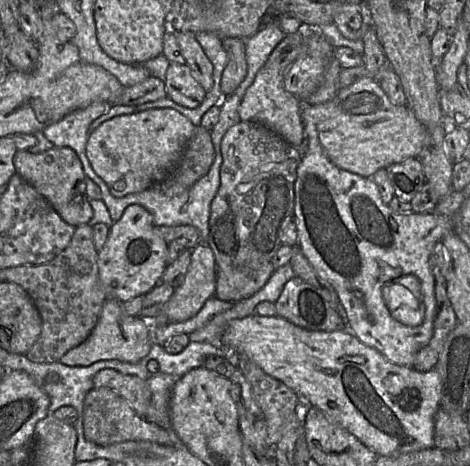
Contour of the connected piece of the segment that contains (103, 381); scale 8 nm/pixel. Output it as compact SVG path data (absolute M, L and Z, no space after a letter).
M104 369L93 378L93 388L106 387L123 397L141 417L145 418L152 393L147 381L134 375L124 375L113 369Z

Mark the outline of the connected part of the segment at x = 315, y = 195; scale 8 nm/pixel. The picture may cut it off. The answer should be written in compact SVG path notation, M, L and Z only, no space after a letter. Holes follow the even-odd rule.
M305 121L305 127L303 127L303 146L299 148L301 152L301 162L297 168L297 178L294 184L295 193L295 206L294 206L294 216L296 220L297 230L298 230L298 247L310 262L312 267L318 273L318 275L328 282L334 288L337 293L338 299L343 306L346 317L347 325L350 331L359 339L363 344L372 347L379 351L387 360L391 363L397 364L404 367L412 367L413 362L417 356L417 353L421 348L426 346L433 336L433 326L436 314L436 298L435 298L435 279L433 273L430 269L429 258L434 246L440 242L443 237L453 231L453 219L452 217L446 217L444 215L438 215L434 212L432 213L411 213L411 214L398 214L394 212L389 205L383 203L378 186L369 177L363 177L361 175L343 170L335 166L328 156L326 155L323 147L320 144L318 133L315 126L311 122ZM402 275L414 275L418 278L421 284L421 292L423 295L423 300L426 308L425 317L423 322L415 327L407 326L401 322L394 319L384 300L383 300L383 288L390 284L399 284L397 281L392 281Z

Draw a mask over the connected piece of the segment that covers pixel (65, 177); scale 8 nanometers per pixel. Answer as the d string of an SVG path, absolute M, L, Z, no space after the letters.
M55 146L38 154L18 150L13 161L16 173L33 186L67 224L75 228L88 224L93 217L93 209L86 193L86 175L81 161L73 149Z

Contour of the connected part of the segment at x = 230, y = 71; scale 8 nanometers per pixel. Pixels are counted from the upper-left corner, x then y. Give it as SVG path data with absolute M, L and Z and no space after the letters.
M232 37L222 38L223 47L228 55L228 63L223 71L220 84L223 95L233 93L246 76L245 40Z

